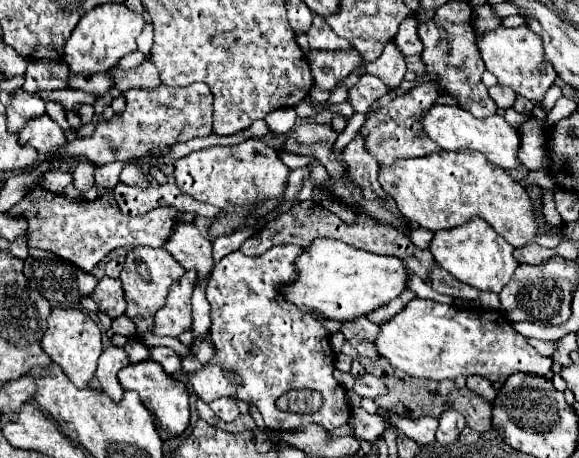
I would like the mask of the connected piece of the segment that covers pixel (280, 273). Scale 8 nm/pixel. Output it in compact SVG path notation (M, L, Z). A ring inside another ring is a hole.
M278 245L258 257L246 257L244 253L234 251L216 263L212 279L206 287L206 299L210 303L210 315L212 315L210 333L216 345L216 357L212 359L210 365L204 365L204 369L188 375L194 393L206 403L224 395L228 397L238 395L238 399L246 403L254 403L264 417L266 429L270 431L288 431L288 429L304 427L310 423L320 423L324 429L332 431L346 425L352 415L352 407L346 401L346 391L332 375L334 353L330 351L330 345L328 345L330 333L324 327L324 321L326 321L324 315L316 315L314 311L300 311L292 303L288 303L280 293L282 283L294 283L296 257L302 253L304 249L298 245ZM290 389L316 389L322 393L324 403L312 415L282 413L276 409L274 401Z

